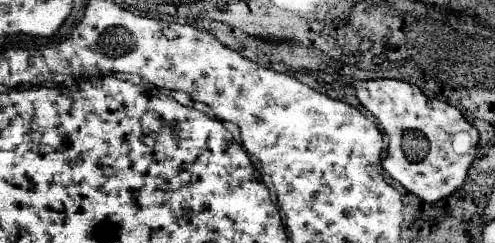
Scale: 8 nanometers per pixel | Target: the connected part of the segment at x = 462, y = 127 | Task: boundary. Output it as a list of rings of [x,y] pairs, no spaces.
[[[358,79],[352,81],[352,89],[390,139],[382,167],[394,181],[428,203],[452,195],[464,183],[476,155],[478,131],[456,107],[438,99],[428,99],[416,85],[398,79]]]

